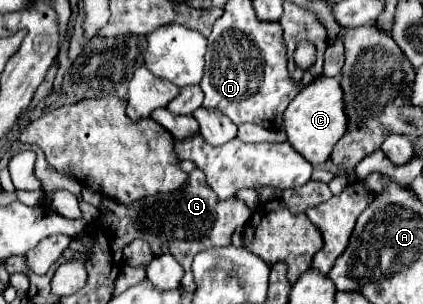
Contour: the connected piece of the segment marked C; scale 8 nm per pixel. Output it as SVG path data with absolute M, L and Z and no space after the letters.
M320 77L306 85L286 107L284 111L284 131L288 135L288 143L312 165L322 165L330 153L336 141L346 131L346 115L342 105L342 93L340 93L340 81L330 77Z

